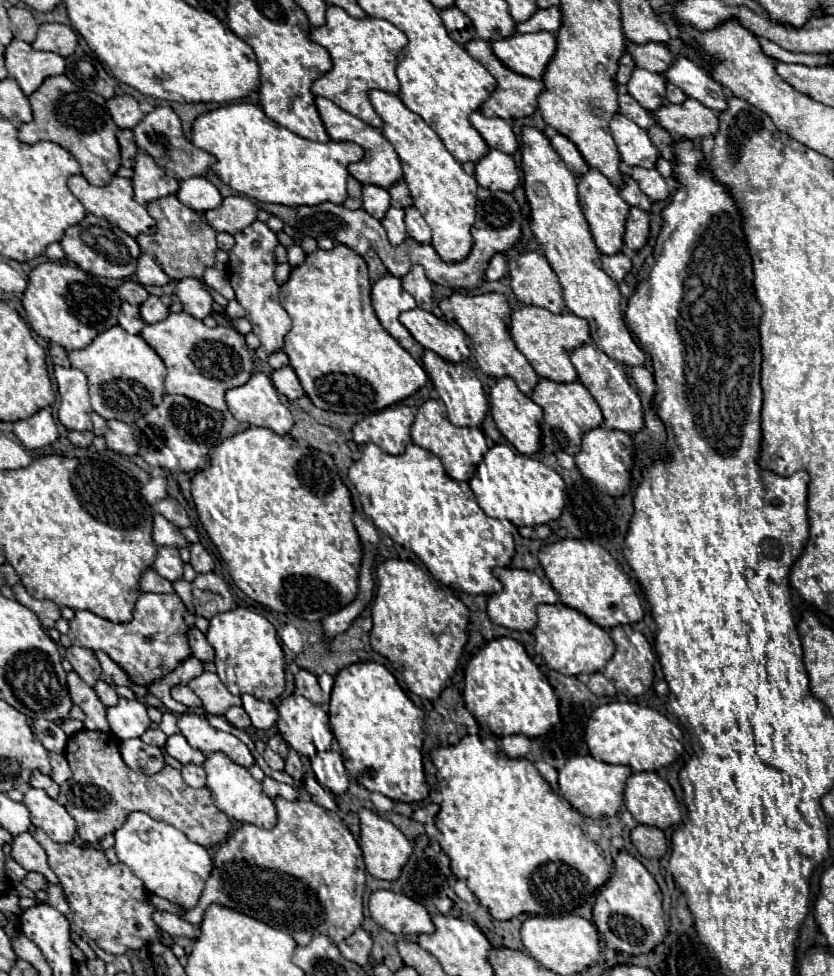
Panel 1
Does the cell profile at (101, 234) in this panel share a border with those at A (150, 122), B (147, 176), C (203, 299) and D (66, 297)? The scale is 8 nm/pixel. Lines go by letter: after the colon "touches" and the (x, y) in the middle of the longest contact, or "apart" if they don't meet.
A: apart
B: apart
C: apart
D: touches (80, 267)

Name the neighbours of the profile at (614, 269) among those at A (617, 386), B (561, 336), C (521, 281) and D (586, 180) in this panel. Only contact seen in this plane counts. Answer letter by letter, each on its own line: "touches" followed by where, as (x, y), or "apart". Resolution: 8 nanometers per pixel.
A: apart
B: apart
C: apart
D: touches (612, 253)

